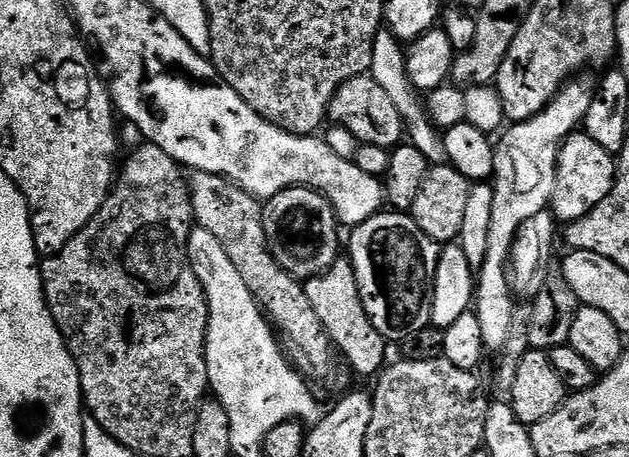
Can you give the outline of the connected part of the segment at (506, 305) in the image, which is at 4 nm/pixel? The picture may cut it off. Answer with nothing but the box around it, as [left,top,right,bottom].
[473,76,596,352]

